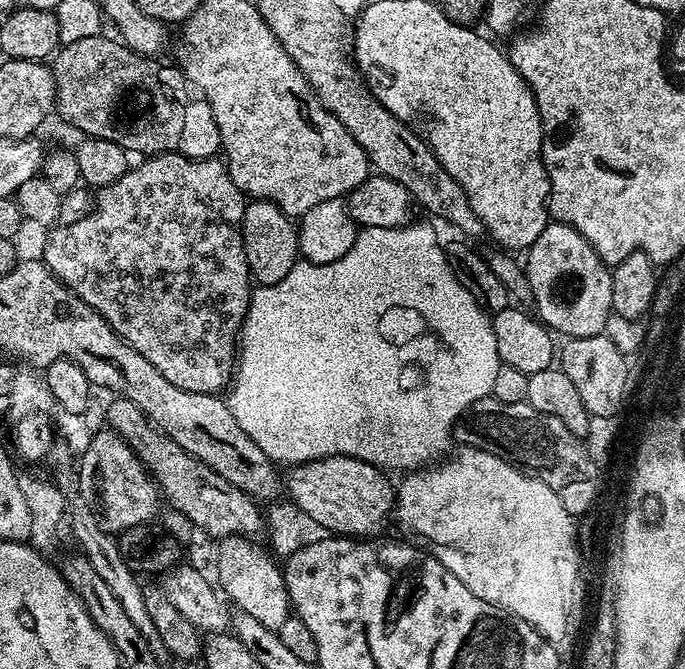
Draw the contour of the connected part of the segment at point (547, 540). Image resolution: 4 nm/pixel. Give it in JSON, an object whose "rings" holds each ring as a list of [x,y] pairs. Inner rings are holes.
{"rings":[[[467,446],[461,447],[459,450],[461,452],[453,460],[445,459],[435,466],[428,466],[423,470],[412,470],[405,475],[408,477],[396,488],[394,520],[400,523],[400,528],[406,535],[413,536],[413,538],[408,538],[415,541],[417,545],[423,546],[431,555],[436,556],[438,562],[442,562],[442,566],[446,566],[446,570],[450,570],[450,574],[454,574],[454,578],[458,578],[458,582],[462,582],[462,586],[466,586],[466,590],[470,590],[470,594],[478,594],[478,598],[482,598],[482,602],[490,602],[504,612],[509,612],[511,616],[525,620],[533,628],[538,629],[547,640],[561,642],[560,640],[564,640],[568,636],[568,623],[572,620],[572,607],[576,604],[576,583],[580,580],[577,521],[566,510],[558,493],[550,490],[550,486],[546,486],[541,480],[535,480],[534,477],[526,475],[514,465],[507,464],[505,460],[486,450]]]}

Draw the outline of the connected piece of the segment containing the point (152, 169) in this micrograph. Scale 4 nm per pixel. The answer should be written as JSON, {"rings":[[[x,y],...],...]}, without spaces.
{"rings":[[[162,153],[149,155],[139,162],[141,164],[137,168],[136,165],[129,167],[128,172],[118,182],[99,189],[95,193],[95,207],[88,217],[75,221],[73,224],[57,227],[49,235],[43,261],[74,295],[82,298],[82,302],[86,302],[86,306],[90,306],[95,312],[102,314],[102,318],[106,318],[108,325],[127,344],[134,346],[134,350],[138,350],[138,354],[142,354],[142,358],[146,358],[146,362],[150,362],[150,366],[157,368],[162,374],[162,378],[174,382],[174,386],[178,386],[182,390],[223,393],[229,387],[234,376],[234,361],[238,356],[240,328],[244,325],[244,319],[248,313],[248,303],[252,301],[253,278],[246,262],[246,250],[240,229],[246,197],[238,190],[238,186],[234,186],[228,173],[228,165],[220,158],[194,160],[190,157],[180,156],[178,153]]]}

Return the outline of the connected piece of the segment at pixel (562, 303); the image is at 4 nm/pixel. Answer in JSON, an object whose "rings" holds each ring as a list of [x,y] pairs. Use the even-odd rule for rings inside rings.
{"rings":[[[550,222],[538,234],[538,242],[534,242],[532,247],[527,249],[526,271],[530,282],[530,289],[534,294],[534,310],[538,315],[541,324],[547,326],[553,333],[564,338],[586,338],[587,336],[601,335],[606,326],[607,318],[613,313],[612,310],[612,273],[609,265],[602,262],[602,258],[574,230],[565,224]]]}

